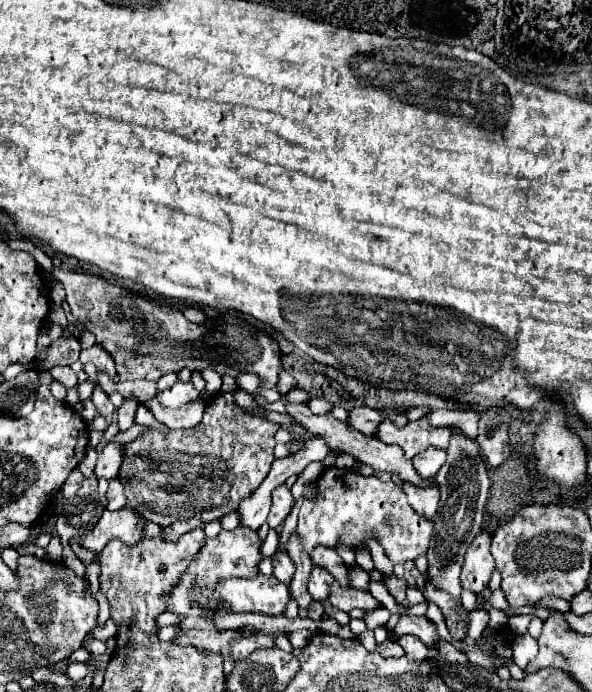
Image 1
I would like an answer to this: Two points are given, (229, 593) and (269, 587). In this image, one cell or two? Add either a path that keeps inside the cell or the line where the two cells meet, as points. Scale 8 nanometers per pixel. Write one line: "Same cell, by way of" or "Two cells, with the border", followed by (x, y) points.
Same cell, by way of (250, 588)

